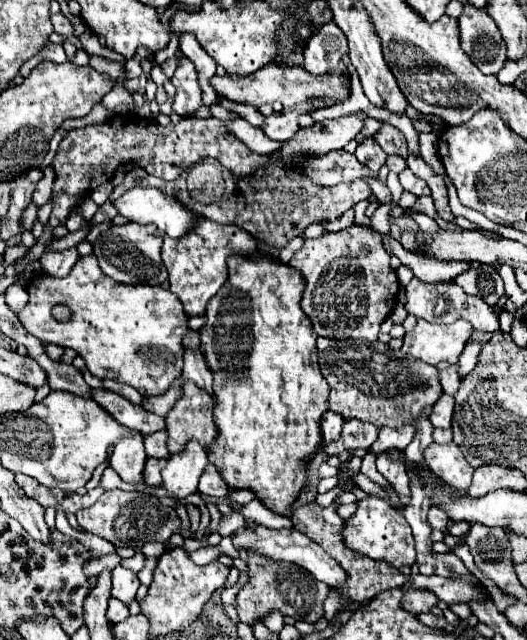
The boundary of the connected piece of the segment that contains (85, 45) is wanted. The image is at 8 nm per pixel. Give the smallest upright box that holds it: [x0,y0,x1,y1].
[79,30,126,62]

